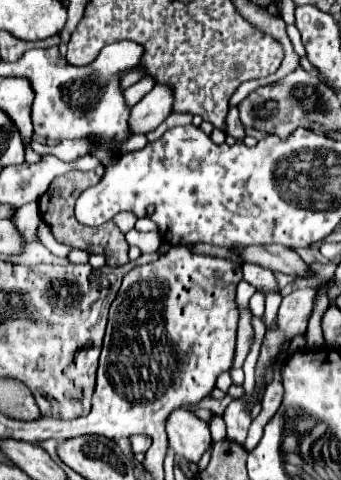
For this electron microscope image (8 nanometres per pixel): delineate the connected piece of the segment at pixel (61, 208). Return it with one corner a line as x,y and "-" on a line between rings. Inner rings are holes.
68,171
60,177
56,177
48,191
38,199
38,207
40,207
40,215
46,221
46,225
52,229
52,235
58,243
70,245
74,249
88,249
90,253
100,253
106,257
108,267
122,267
128,263
128,243
124,239
124,233
110,221
104,223
100,227
84,227
74,219
74,201
76,197
90,185
94,185
98,181
98,177
94,175
94,171

